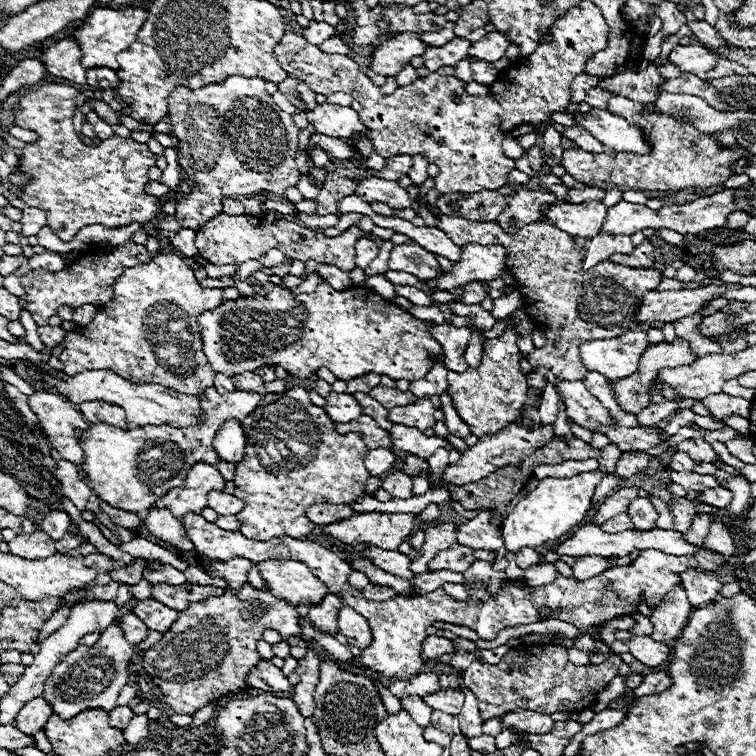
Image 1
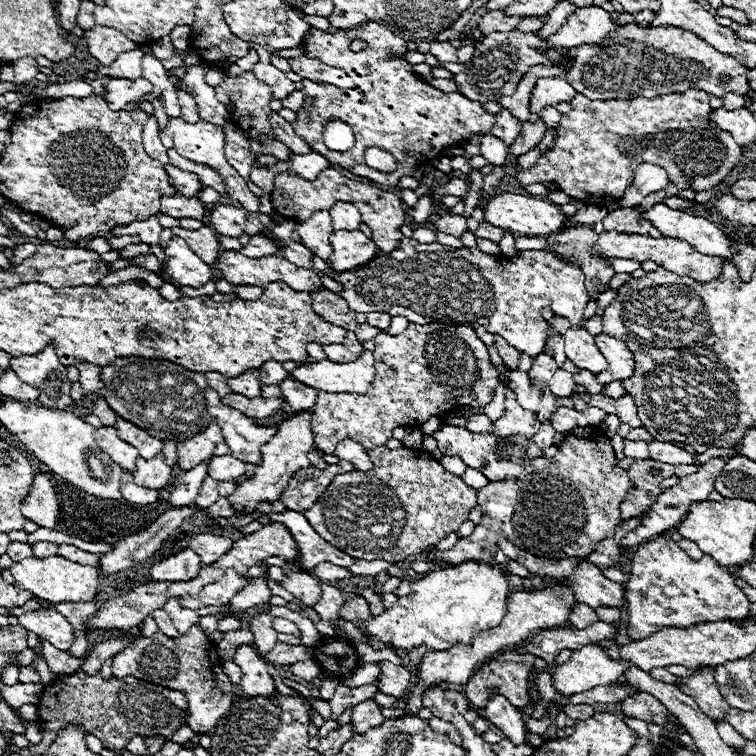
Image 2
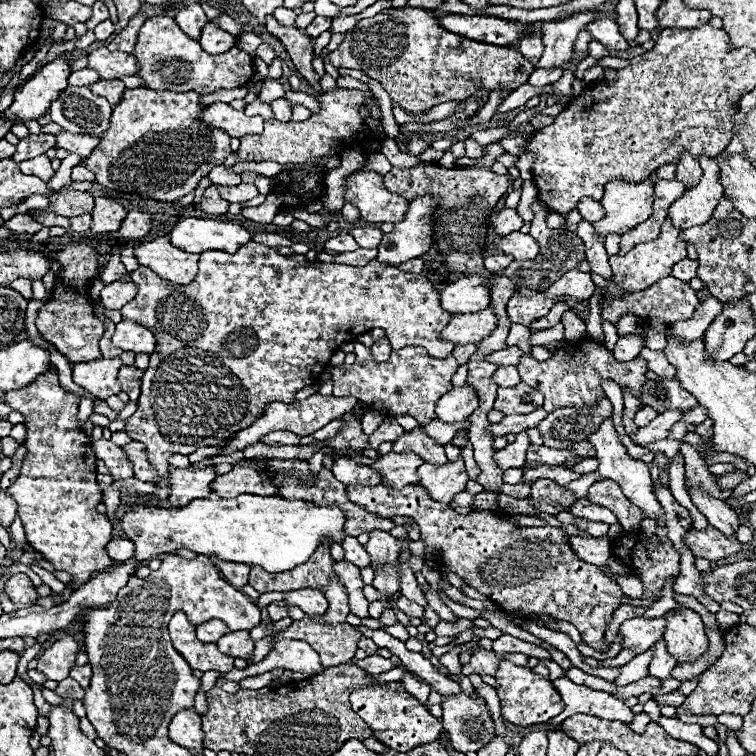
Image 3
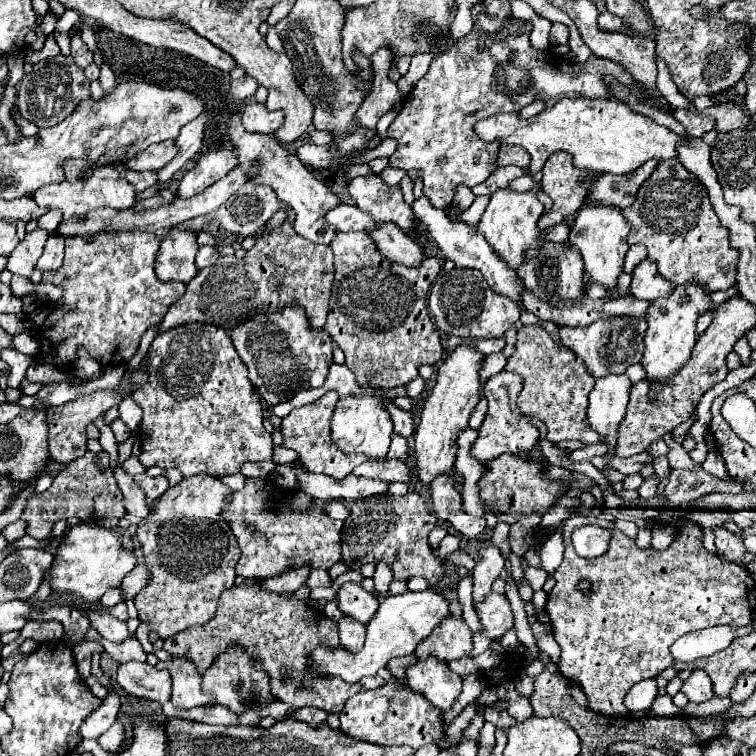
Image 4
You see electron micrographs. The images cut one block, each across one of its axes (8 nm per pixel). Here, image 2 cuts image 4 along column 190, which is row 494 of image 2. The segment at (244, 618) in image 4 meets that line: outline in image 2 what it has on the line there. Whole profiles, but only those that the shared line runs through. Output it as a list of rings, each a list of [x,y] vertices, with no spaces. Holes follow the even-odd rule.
[[[632,460],[630,468],[626,470],[630,478],[630,490],[628,496],[620,504],[622,518],[628,520],[640,512],[644,512],[648,506],[656,502],[656,498],[662,494],[660,482],[664,478],[674,476],[674,466],[658,462],[658,460]]]

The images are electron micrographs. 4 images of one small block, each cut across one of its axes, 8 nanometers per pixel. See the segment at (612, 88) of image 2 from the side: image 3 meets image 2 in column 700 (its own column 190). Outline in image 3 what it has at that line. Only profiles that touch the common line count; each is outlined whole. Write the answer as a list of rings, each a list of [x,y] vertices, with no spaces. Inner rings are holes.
[[[152,16],[146,18],[138,32],[138,42],[134,46],[134,56],[140,62],[140,78],[148,88],[154,90],[174,90],[174,92],[200,92],[208,94],[214,90],[230,90],[238,86],[246,86],[252,76],[252,58],[234,46],[224,54],[208,54],[200,48],[200,44],[188,38],[172,18],[168,16]]]

